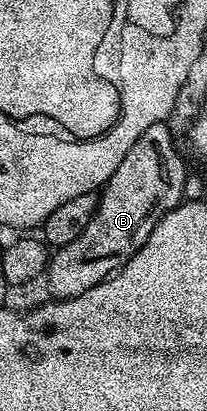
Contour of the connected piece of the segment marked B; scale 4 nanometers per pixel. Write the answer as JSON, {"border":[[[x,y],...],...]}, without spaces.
{"border":[[[154,127],[138,142],[134,151],[128,150],[128,156],[124,156],[120,168],[112,172],[112,176],[102,187],[98,207],[92,220],[88,220],[88,228],[84,228],[84,232],[80,232],[80,237],[72,240],[72,244],[57,247],[51,253],[44,275],[44,283],[46,282],[47,288],[54,293],[51,295],[55,299],[75,298],[88,288],[96,288],[96,284],[100,284],[110,275],[118,273],[122,265],[145,244],[148,236],[152,236],[152,228],[156,228],[163,216],[170,210],[175,210],[183,201],[185,178],[186,175],[183,174],[181,163],[170,147],[165,130]]]}

